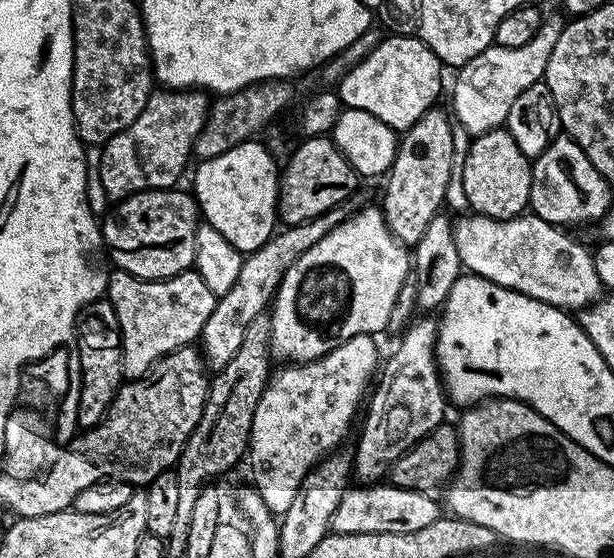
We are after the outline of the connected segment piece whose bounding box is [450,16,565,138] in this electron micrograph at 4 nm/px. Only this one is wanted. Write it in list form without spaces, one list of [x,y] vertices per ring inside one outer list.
[[[552,16],[548,20],[547,17],[541,23],[538,34],[534,34],[526,46],[507,48],[493,43],[492,47],[482,50],[478,58],[459,69],[455,73],[456,85],[452,88],[452,108],[450,107],[455,123],[464,127],[472,138],[501,127],[507,121],[510,106],[514,106],[518,94],[543,81],[546,62],[550,62],[554,42],[558,42],[558,34],[562,34],[564,25],[563,19]]]

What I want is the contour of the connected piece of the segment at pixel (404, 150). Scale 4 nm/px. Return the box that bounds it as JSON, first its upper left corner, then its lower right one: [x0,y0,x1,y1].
[382,106,454,246]

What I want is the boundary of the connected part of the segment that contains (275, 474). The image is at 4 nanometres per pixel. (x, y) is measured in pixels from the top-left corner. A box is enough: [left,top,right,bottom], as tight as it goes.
[246,336,378,517]

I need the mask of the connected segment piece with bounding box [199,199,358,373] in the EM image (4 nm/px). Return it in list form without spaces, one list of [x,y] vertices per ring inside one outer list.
[[[355,199],[346,200],[343,204],[326,210],[326,214],[304,224],[281,227],[261,248],[244,256],[242,270],[238,270],[234,286],[230,286],[226,294],[218,297],[210,318],[206,318],[206,326],[200,331],[199,343],[202,345],[204,363],[213,373],[221,372],[229,364],[230,358],[234,358],[234,353],[238,351],[238,346],[246,334],[246,326],[250,326],[250,322],[263,315],[271,305],[285,270],[298,257],[306,254],[306,250],[310,250],[314,242],[322,242],[322,238],[326,238],[326,234],[330,234],[334,226],[346,222],[346,218],[350,218],[353,212],[357,211],[356,203]]]

